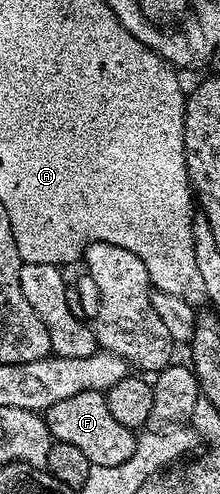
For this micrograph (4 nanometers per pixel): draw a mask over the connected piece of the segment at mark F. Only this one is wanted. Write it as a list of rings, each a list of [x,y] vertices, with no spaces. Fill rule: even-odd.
[[[88,390],[79,392],[77,396],[67,396],[65,400],[51,404],[51,408],[43,412],[43,417],[54,442],[72,444],[74,448],[79,448],[79,452],[87,456],[90,466],[121,464],[135,450],[137,438],[134,431],[123,428],[123,424],[119,424],[119,420],[111,416],[102,391]]]

